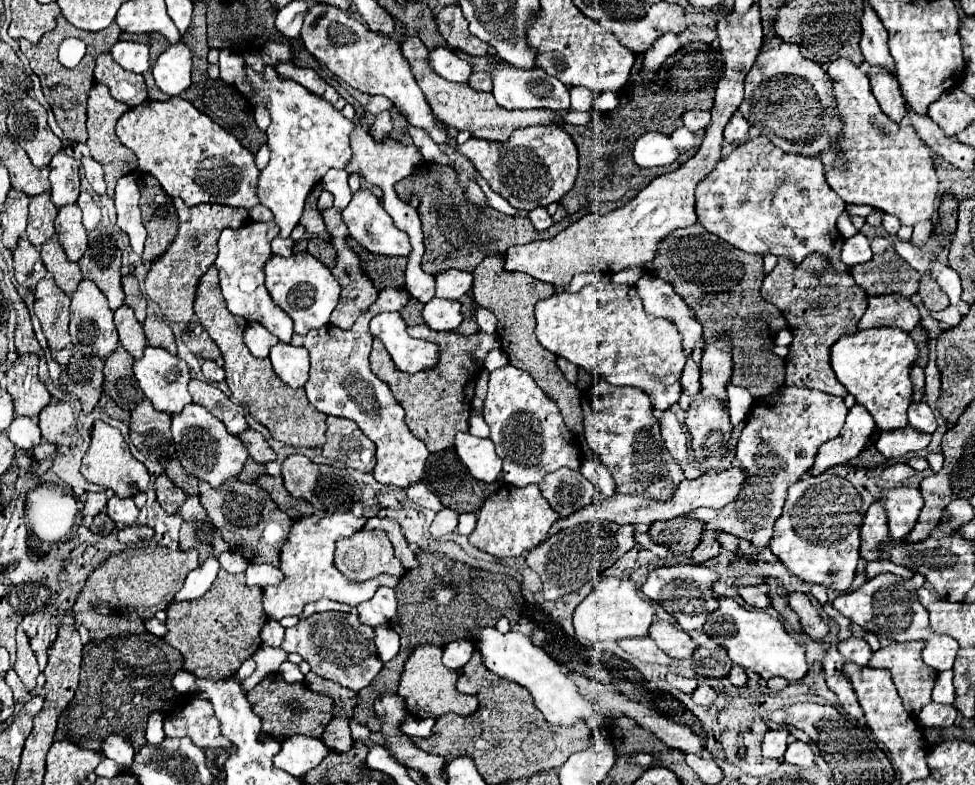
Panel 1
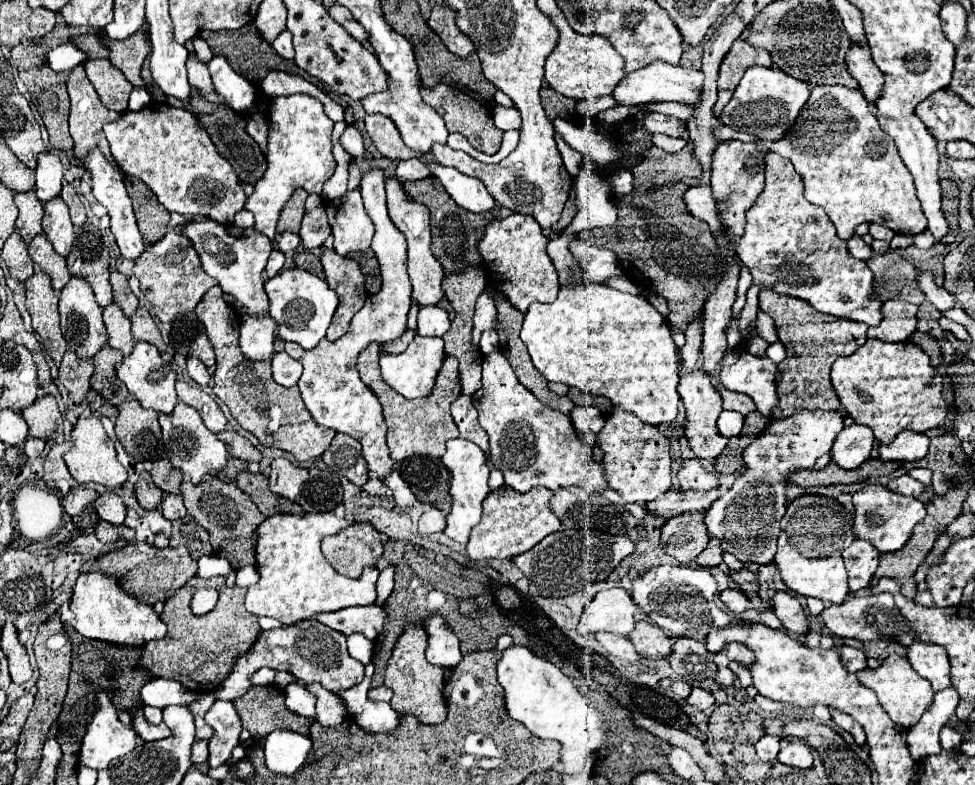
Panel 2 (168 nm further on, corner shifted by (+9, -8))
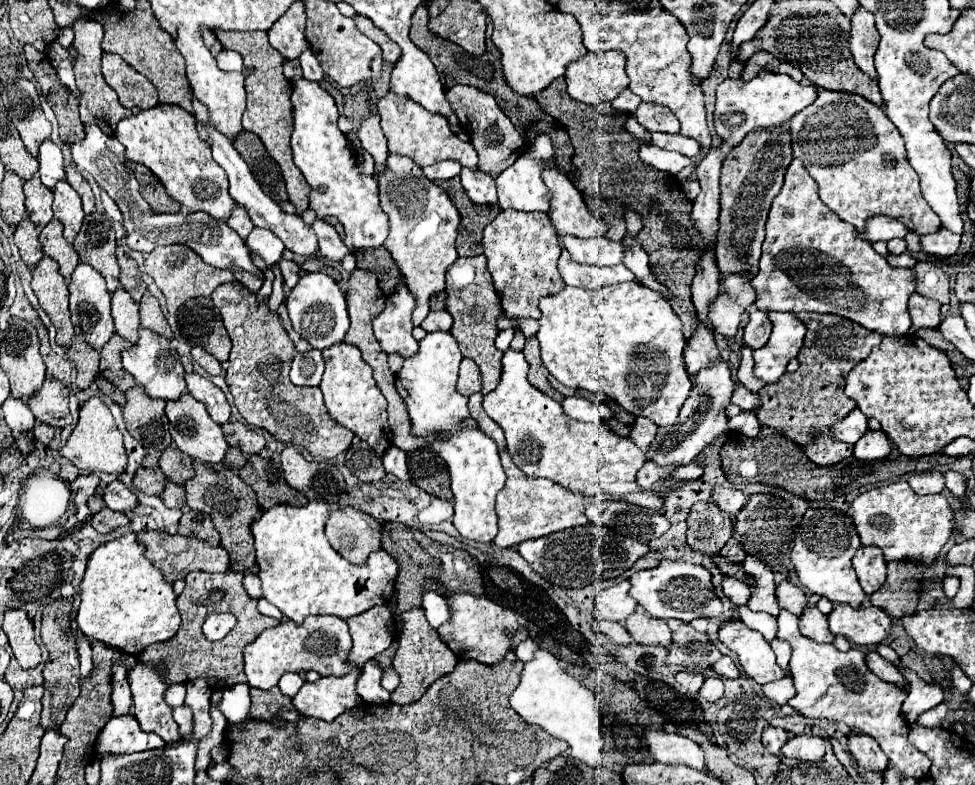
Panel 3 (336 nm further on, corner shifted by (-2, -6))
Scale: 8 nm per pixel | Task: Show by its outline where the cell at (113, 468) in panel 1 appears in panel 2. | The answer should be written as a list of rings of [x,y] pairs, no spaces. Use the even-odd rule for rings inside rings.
[[[92,414],[88,418],[78,418],[78,422],[74,424],[74,430],[72,430],[72,440],[74,440],[74,444],[64,454],[64,460],[66,460],[68,470],[70,470],[70,474],[72,474],[72,478],[76,482],[80,482],[80,484],[84,484],[84,482],[96,482],[96,484],[106,486],[108,490],[114,490],[114,488],[120,488],[120,486],[126,484],[128,472],[118,462],[114,444],[106,436],[106,432],[104,432],[102,422],[100,422],[98,416]]]

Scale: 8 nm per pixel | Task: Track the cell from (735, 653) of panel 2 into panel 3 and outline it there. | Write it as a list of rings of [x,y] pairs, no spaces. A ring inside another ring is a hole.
[[[729,620],[719,630],[719,642],[739,656],[739,662],[747,676],[757,684],[767,684],[785,678],[787,672],[777,666],[775,654],[763,634],[747,628],[741,620]]]

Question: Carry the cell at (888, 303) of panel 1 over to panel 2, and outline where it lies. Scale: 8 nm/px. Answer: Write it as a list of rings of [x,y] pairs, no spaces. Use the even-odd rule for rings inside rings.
[[[888,300],[882,304],[882,320],[878,326],[868,328],[868,338],[880,338],[884,342],[906,342],[916,330],[916,304],[906,304],[900,300]]]

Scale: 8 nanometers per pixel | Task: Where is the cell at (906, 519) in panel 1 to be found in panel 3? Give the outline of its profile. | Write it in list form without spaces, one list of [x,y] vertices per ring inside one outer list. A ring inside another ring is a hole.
[[[898,480],[869,492],[859,494],[847,514],[853,518],[853,524],[857,528],[857,534],[861,538],[863,546],[877,546],[883,550],[887,562],[915,562],[919,564],[920,571],[913,576],[919,584],[917,592],[921,600],[941,606],[947,604],[949,598],[943,592],[943,576],[938,576],[933,569],[933,564],[941,552],[941,548],[947,544],[949,536],[957,528],[955,510],[947,502],[943,494],[933,496],[919,496],[911,490],[911,486],[905,480]]]

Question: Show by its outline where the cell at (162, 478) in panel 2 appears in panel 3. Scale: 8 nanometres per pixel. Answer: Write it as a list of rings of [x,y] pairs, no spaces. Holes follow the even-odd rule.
[[[173,444],[169,448],[165,448],[159,458],[159,466],[161,466],[163,474],[175,484],[183,484],[185,480],[189,480],[193,476],[191,464],[193,464],[191,456],[187,456],[185,452],[179,452],[179,448],[175,448]]]

